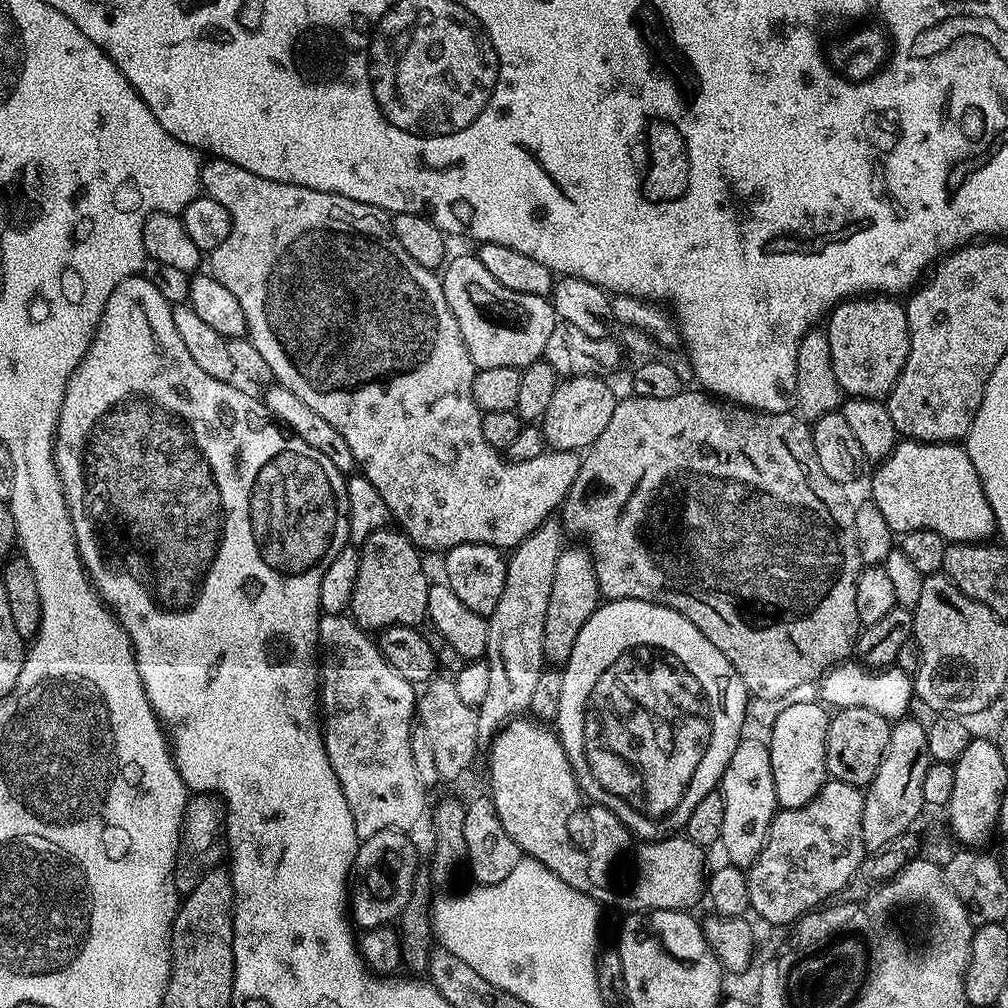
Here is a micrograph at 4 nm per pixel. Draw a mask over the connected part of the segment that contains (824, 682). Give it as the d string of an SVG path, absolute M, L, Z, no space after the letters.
M841 662L820 677L818 696L829 709L874 710L874 714L882 714L882 718L895 722L905 719L909 715L908 707L914 704L914 680L909 673L895 666L868 671L859 662Z

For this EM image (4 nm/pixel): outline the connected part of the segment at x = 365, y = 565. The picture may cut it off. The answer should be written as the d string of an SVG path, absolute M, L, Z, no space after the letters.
M385 526L371 532L359 549L358 580L354 582L350 609L352 619L365 630L383 630L396 624L419 625L419 620L423 621L428 614L430 577L424 573L416 545L395 527Z

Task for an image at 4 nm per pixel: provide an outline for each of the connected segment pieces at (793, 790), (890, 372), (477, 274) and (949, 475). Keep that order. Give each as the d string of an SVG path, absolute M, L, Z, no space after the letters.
M810 699L786 706L770 725L766 743L770 754L770 770L774 774L774 794L780 808L806 806L806 802L810 802L829 779L826 766L826 730L829 719L829 709L823 703Z
M865 294L841 300L827 317L834 378L838 378L838 386L845 397L883 401L896 385L910 354L908 314L905 305L896 300L899 299L888 294Z
M475 254L454 256L447 261L442 272L444 293L462 330L466 350L477 369L510 366L522 370L541 359L546 350L546 341L550 334L554 334L554 326L558 322L551 299L506 290L506 286L500 285L486 271L486 266L478 262Z
M901 439L886 459L875 465L871 503L882 510L886 526L894 534L914 530L934 530L953 544L974 544L996 532L994 510L986 502L978 470L970 462L967 447L959 443L927 444L921 440Z

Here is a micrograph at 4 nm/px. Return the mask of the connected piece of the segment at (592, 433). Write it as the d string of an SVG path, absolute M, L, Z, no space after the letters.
M570 376L561 379L554 390L554 398L546 409L542 421L545 445L553 452L580 452L589 446L606 430L610 414L618 396L612 393L607 379L598 376Z

